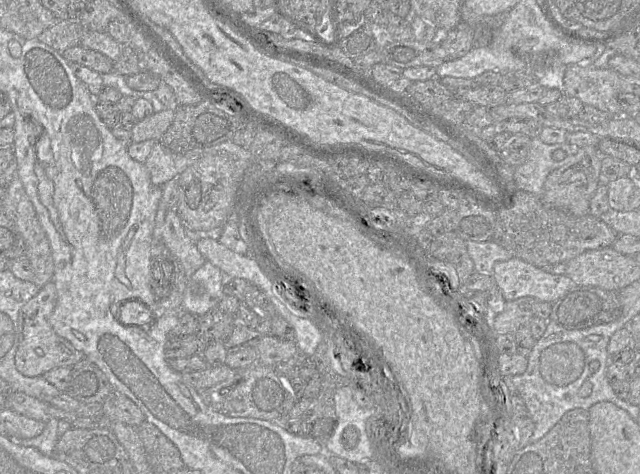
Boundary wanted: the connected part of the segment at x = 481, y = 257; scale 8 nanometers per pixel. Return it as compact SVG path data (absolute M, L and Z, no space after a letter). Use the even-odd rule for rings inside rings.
M492 239L485 242L466 241L466 246L474 263L474 271L480 274L493 275L496 262L507 261L513 257Z

